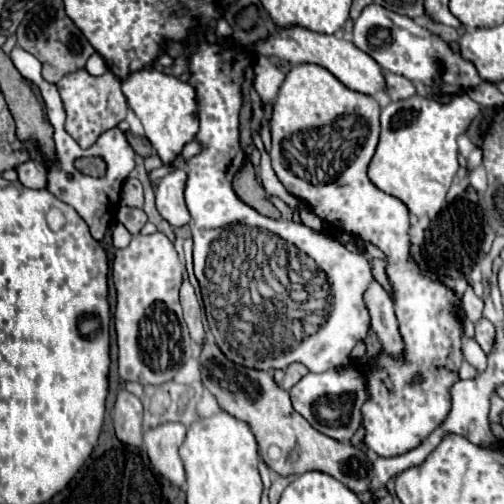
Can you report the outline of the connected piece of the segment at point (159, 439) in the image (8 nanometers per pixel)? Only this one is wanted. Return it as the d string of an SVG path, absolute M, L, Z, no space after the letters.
M162 423L144 431L144 445L152 467L168 481L182 485L186 481L184 467L178 455L178 447L186 439L186 427L182 423Z

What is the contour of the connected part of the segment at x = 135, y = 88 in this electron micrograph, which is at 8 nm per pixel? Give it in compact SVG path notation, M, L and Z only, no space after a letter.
M142 69L122 81L122 91L130 109L142 121L148 141L152 143L164 165L174 161L174 157L182 153L184 145L194 141L198 133L198 97L196 89L190 83L164 75L156 69Z

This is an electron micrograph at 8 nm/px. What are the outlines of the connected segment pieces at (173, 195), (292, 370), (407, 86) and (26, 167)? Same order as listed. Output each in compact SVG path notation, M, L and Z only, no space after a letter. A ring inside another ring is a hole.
M174 169L172 173L164 175L156 187L156 209L172 227L182 227L190 221L190 213L184 203L184 189L184 169Z
M290 363L290 365L286 367L286 377L284 377L282 387L284 387L284 389L290 389L290 387L296 385L306 373L308 373L308 369L306 369L302 363Z
M386 73L386 87L388 87L388 95L398 101L398 99L406 99L406 97L414 97L416 95L416 87L410 79L402 77L402 75L394 75L394 73Z
M28 159L26 163L16 167L18 179L28 189L44 189L46 187L46 173L36 165L36 161Z

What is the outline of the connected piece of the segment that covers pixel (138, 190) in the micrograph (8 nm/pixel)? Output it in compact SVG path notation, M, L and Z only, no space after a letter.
M126 179L122 187L122 205L132 205L132 207L142 207L144 205L144 191L142 183L138 179Z

